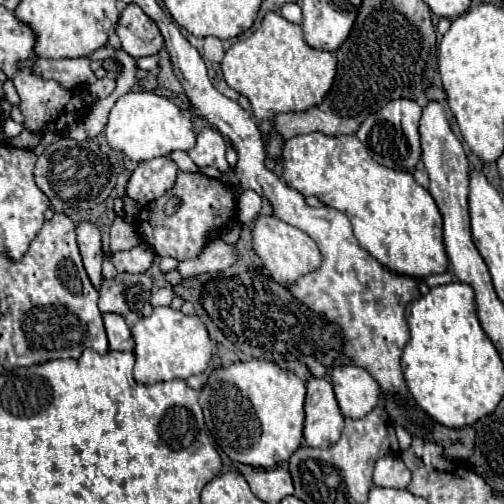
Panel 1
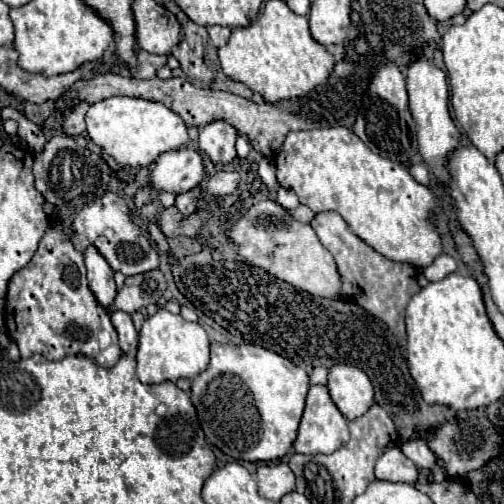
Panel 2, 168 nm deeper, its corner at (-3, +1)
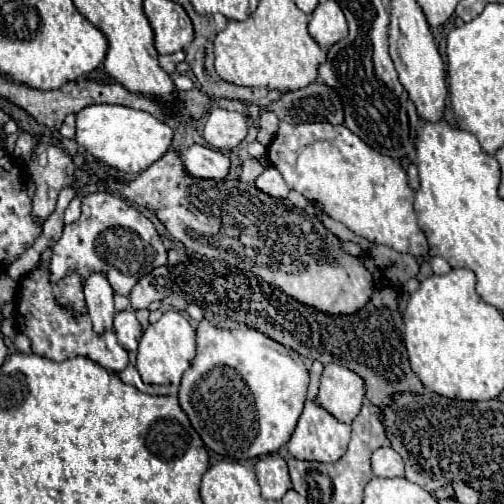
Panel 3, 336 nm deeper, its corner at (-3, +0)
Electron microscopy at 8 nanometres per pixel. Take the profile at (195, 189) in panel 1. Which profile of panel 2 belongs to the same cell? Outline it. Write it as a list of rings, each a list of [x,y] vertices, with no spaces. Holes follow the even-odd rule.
[[[195,186],[193,190],[179,194],[177,200],[175,200],[175,206],[183,216],[191,216],[195,212],[195,206],[199,204],[199,200],[201,200],[201,188]]]

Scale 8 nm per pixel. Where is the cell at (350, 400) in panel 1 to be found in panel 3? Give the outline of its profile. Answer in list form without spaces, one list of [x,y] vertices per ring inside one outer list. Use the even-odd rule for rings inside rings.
[[[337,363],[325,365],[319,393],[315,397],[317,405],[321,405],[341,423],[351,423],[359,415],[363,397],[363,379],[357,373],[345,371],[345,367]]]

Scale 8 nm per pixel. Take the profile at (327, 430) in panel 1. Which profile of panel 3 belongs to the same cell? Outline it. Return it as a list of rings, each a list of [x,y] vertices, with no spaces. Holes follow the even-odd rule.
[[[307,399],[305,401],[305,409],[299,417],[299,423],[291,435],[291,439],[287,441],[287,451],[295,457],[295,459],[305,459],[305,461],[319,461],[319,463],[327,463],[327,461],[337,461],[345,455],[347,445],[349,445],[349,433],[351,427],[337,421],[331,413],[327,413],[323,407],[319,407],[315,401]]]

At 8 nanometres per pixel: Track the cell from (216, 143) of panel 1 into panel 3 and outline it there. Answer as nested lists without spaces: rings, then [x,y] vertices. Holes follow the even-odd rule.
[[[215,107],[209,113],[203,137],[211,147],[215,147],[219,151],[229,151],[247,137],[247,131],[249,131],[247,115],[243,115],[239,111]]]

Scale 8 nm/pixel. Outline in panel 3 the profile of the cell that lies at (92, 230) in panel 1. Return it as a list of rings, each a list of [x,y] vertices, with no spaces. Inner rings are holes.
[[[91,275],[85,283],[85,301],[87,301],[87,311],[93,323],[93,331],[97,335],[103,335],[115,317],[115,307],[113,307],[113,289],[107,281],[105,275]],[[105,311],[113,311],[105,313]]]

